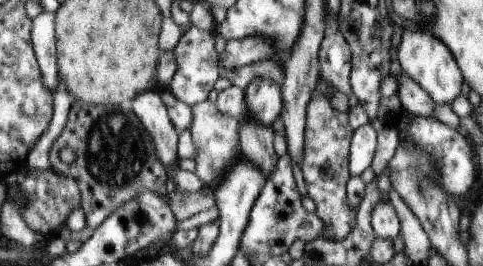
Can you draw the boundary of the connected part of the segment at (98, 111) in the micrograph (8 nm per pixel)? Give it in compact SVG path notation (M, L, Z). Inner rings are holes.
M75 100L67 126L53 143L49 153L50 165L56 171L75 177L83 195L87 225L96 229L108 216L112 216L129 201L146 190L157 192L167 199L169 173L158 157L153 137L133 110L122 111L120 106L87 104ZM69 147L75 152L75 160L66 164L58 158L58 151Z

